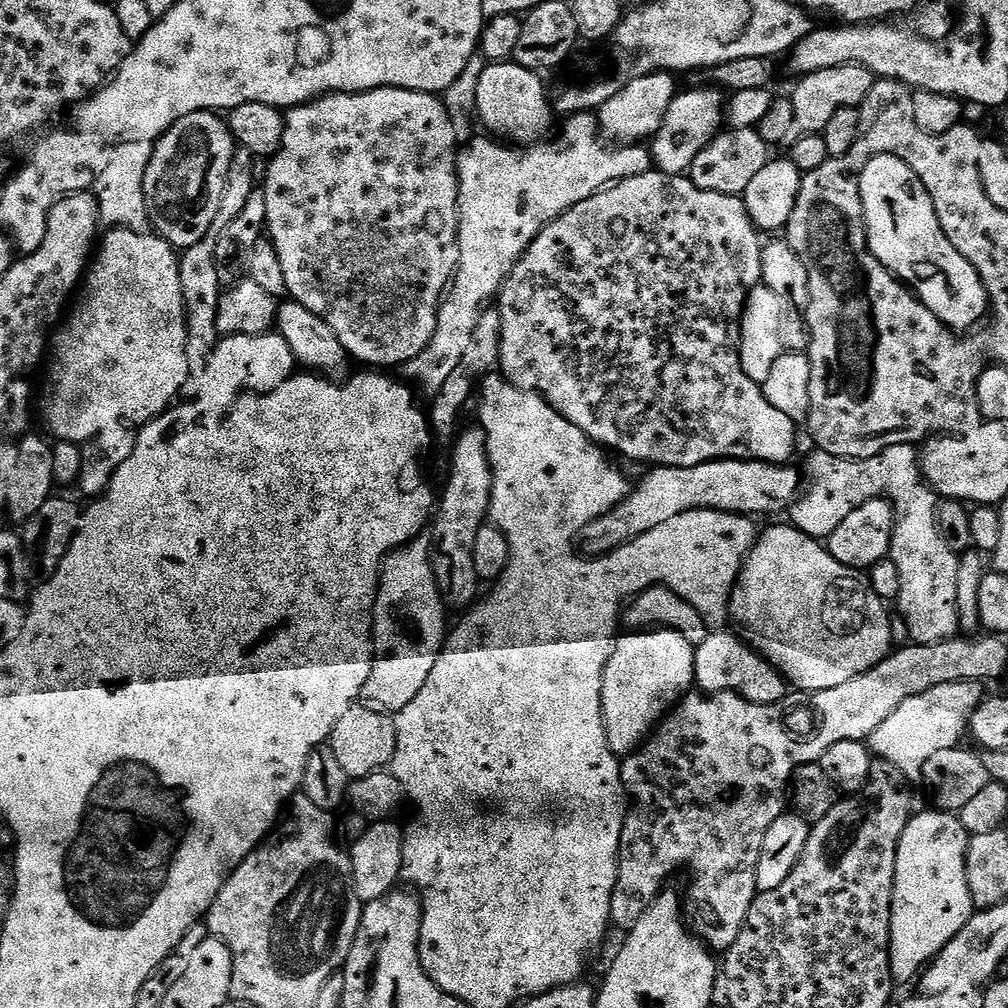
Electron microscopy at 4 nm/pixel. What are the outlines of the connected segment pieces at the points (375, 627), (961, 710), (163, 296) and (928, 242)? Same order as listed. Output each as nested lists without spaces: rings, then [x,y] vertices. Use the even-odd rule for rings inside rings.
[[[421,534],[384,557],[384,566],[380,569],[380,586],[376,590],[376,606],[372,610],[372,669],[362,693],[369,705],[395,714],[418,698],[418,690],[422,690],[426,678],[430,678],[446,644],[444,615],[444,599],[440,596],[432,569],[432,537]]]
[[[959,680],[957,683],[943,683],[942,686],[931,687],[930,690],[923,691],[922,694],[912,695],[892,711],[882,725],[875,728],[868,739],[869,749],[875,757],[884,758],[900,770],[910,782],[909,785],[922,784],[924,768],[930,758],[938,754],[939,751],[955,748],[961,743],[960,738],[967,733],[973,710],[986,698],[984,688],[986,686],[983,681]]]
[[[113,227],[105,231],[98,244],[98,251],[87,269],[86,275],[82,280],[82,287],[63,321],[64,329],[60,332],[60,337],[53,339],[50,344],[50,360],[52,356],[52,365],[48,368],[48,381],[44,384],[44,401],[39,401],[38,412],[44,415],[44,420],[48,423],[48,428],[53,432],[57,441],[68,441],[72,444],[83,445],[85,441],[92,440],[98,433],[109,429],[112,425],[121,422],[127,422],[132,426],[143,426],[149,420],[156,416],[161,416],[173,407],[176,395],[184,388],[184,383],[190,380],[187,368],[186,346],[187,346],[187,322],[184,317],[184,306],[182,296],[182,285],[179,277],[179,259],[177,249],[173,248],[167,240],[164,240],[159,234],[151,234],[141,230],[136,231],[133,228]]]
[[[860,180],[863,231],[868,233],[867,249],[901,284],[910,289],[926,310],[930,310],[930,314],[942,321],[944,327],[957,334],[975,329],[975,324],[986,316],[990,308],[987,290],[978,270],[974,270],[974,266],[970,266],[970,262],[966,262],[966,258],[962,258],[962,254],[958,254],[958,250],[950,244],[950,239],[946,238],[939,225],[938,214],[914,216],[916,212],[926,214],[920,212],[918,190],[916,198],[902,196],[898,200],[890,200],[894,192],[886,194],[882,188],[886,186],[866,184],[866,180]]]

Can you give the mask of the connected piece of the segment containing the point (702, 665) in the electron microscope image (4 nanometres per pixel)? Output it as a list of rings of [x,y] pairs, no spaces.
[[[712,630],[696,649],[695,687],[701,693],[736,692],[755,704],[777,704],[789,695],[790,688],[783,676],[755,648],[749,646],[735,631]]]

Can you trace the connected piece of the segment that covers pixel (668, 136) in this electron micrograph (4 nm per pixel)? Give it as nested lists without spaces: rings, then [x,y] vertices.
[[[696,88],[693,92],[681,91],[672,99],[662,126],[650,141],[653,155],[657,159],[670,154],[671,162],[682,167],[679,169],[691,169],[694,158],[698,158],[698,154],[706,146],[710,146],[715,136],[720,135],[726,120],[726,96],[723,91],[712,88]]]

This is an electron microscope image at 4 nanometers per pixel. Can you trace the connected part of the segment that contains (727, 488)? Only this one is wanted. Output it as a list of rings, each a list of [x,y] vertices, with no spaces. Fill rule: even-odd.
[[[711,460],[698,466],[683,468],[653,467],[649,476],[633,487],[621,504],[614,506],[602,518],[588,525],[587,551],[592,554],[614,552],[634,538],[678,518],[678,514],[693,512],[699,508],[712,508],[715,512],[735,512],[749,518],[772,516],[784,512],[796,500],[800,492],[800,472],[793,466],[763,464],[761,460]]]

